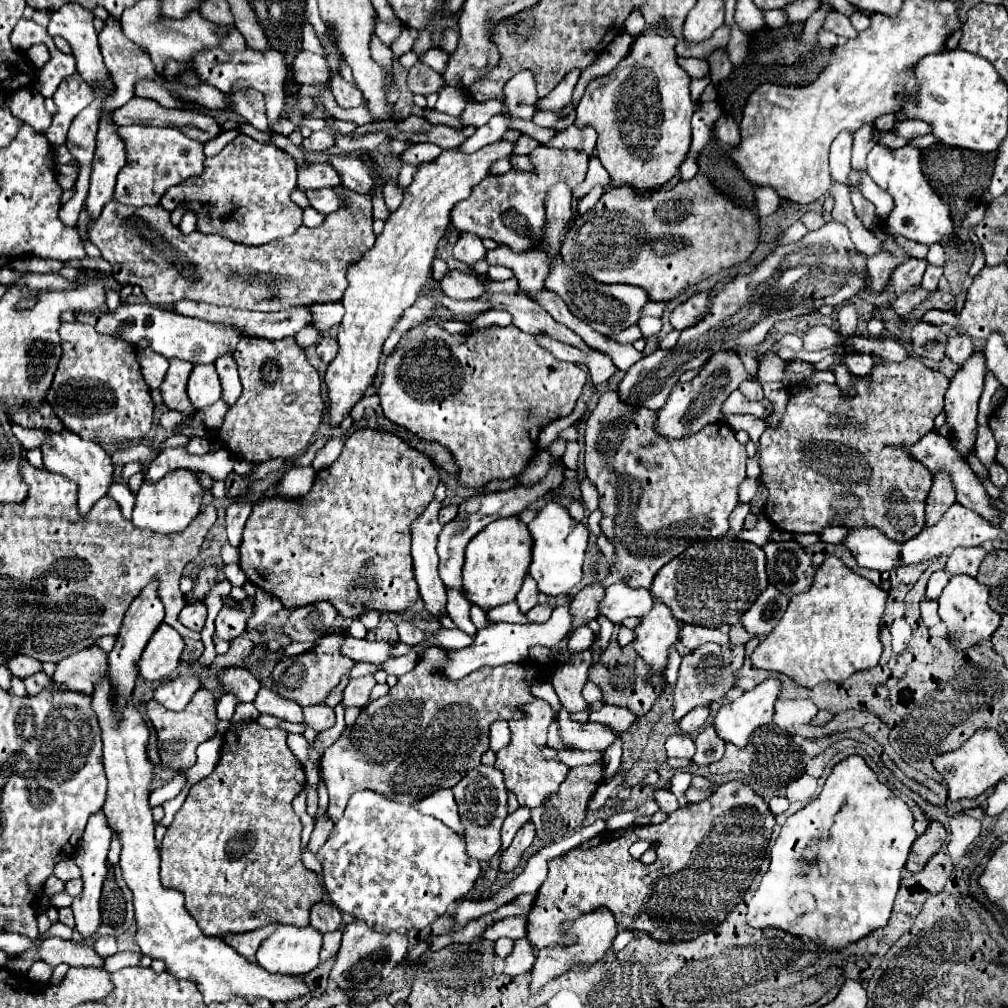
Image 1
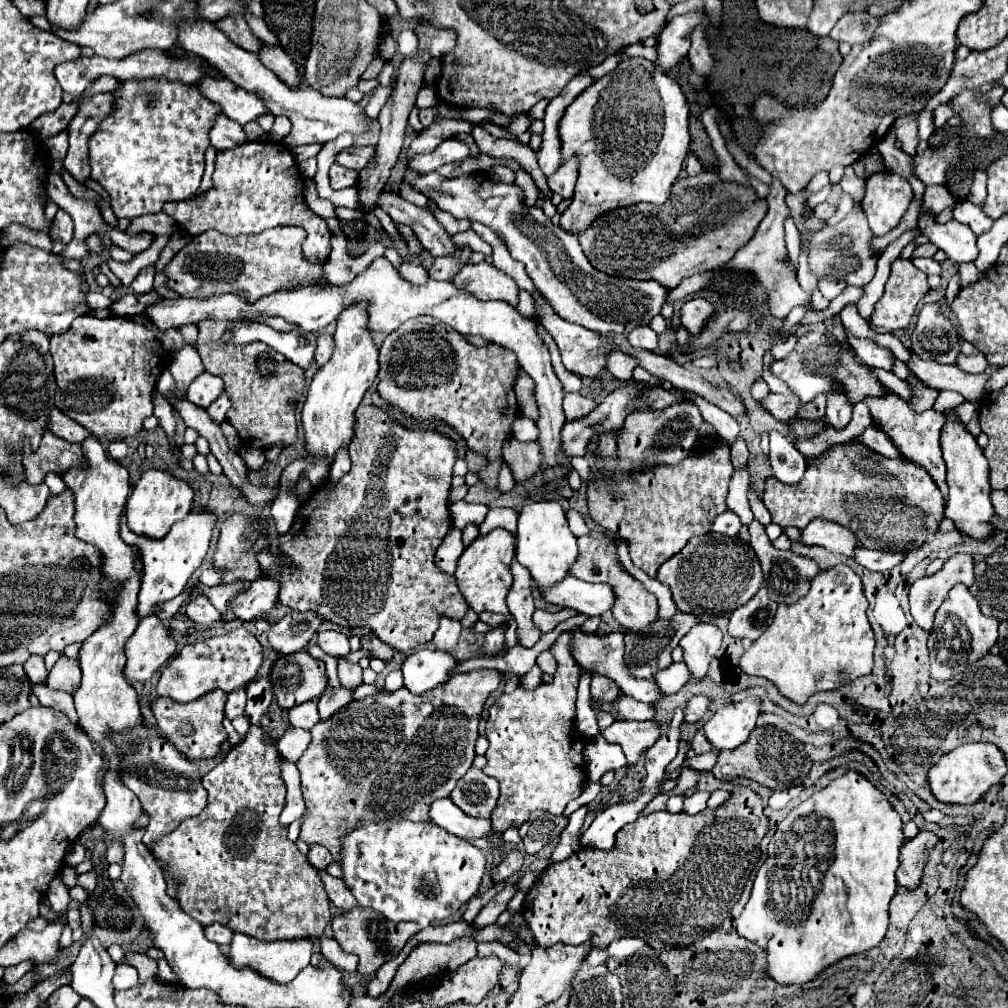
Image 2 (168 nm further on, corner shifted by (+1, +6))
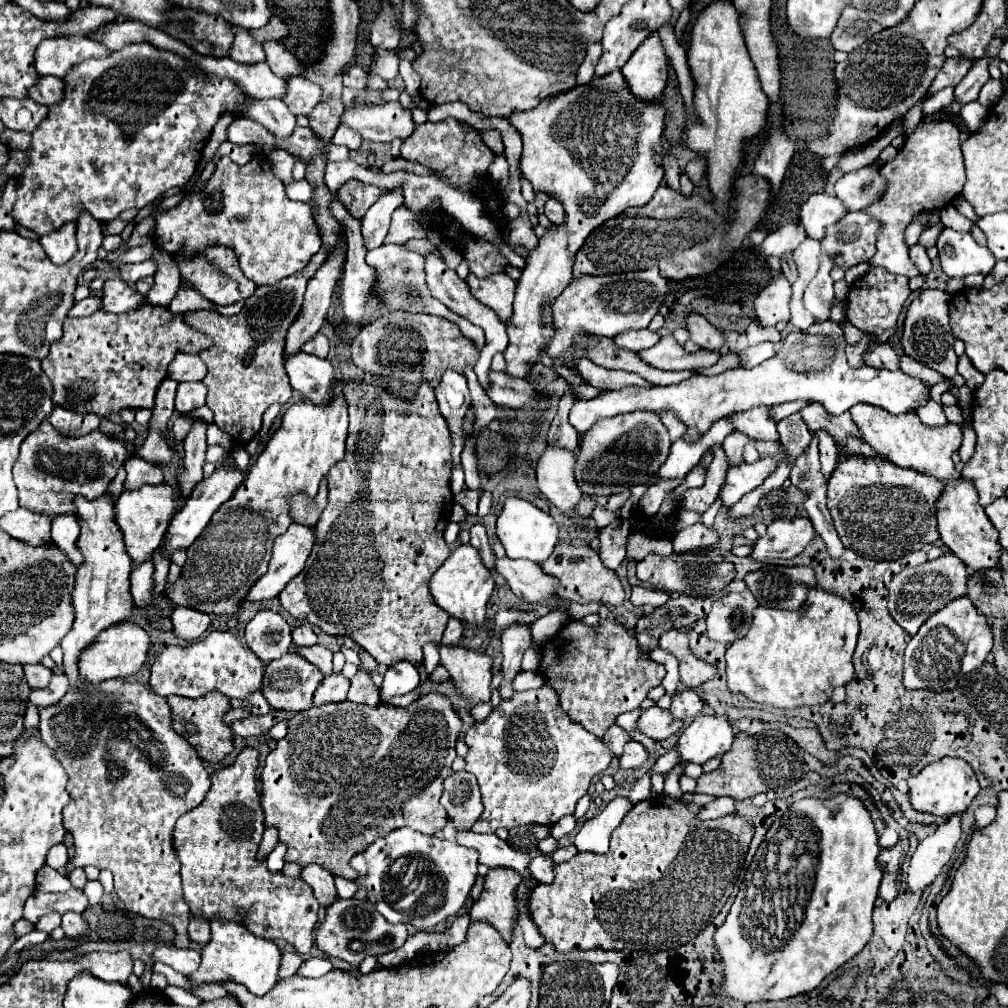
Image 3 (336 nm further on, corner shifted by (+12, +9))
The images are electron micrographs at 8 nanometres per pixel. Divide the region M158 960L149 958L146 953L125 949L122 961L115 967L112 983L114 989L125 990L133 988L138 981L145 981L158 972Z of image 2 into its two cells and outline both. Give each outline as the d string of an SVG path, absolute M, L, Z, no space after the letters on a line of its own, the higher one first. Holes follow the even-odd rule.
M125 949L125 955L122 958L122 963L129 964L136 968L139 981L145 981L148 977L156 975L158 972L158 960L149 958L146 953L134 952L129 949Z
M120 962L117 967L115 967L114 976L112 978L114 989L125 990L133 988L133 986L138 984L138 981L139 975L134 966Z

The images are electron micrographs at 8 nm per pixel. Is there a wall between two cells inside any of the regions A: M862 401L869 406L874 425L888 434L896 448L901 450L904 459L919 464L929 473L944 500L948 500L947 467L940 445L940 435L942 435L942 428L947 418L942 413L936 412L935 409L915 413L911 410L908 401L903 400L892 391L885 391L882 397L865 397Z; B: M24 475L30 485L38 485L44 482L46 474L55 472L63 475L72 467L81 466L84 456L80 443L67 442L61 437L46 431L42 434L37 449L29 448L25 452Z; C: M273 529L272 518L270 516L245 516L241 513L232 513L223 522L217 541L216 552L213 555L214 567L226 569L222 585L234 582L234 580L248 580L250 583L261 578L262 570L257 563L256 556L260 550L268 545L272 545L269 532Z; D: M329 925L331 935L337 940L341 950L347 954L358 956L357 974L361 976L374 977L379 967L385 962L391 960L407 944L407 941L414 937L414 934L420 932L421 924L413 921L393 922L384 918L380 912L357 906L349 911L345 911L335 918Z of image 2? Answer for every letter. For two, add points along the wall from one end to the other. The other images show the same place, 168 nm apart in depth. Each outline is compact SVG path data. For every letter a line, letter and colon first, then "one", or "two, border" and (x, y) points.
A: one
B: one
C: one
D: one

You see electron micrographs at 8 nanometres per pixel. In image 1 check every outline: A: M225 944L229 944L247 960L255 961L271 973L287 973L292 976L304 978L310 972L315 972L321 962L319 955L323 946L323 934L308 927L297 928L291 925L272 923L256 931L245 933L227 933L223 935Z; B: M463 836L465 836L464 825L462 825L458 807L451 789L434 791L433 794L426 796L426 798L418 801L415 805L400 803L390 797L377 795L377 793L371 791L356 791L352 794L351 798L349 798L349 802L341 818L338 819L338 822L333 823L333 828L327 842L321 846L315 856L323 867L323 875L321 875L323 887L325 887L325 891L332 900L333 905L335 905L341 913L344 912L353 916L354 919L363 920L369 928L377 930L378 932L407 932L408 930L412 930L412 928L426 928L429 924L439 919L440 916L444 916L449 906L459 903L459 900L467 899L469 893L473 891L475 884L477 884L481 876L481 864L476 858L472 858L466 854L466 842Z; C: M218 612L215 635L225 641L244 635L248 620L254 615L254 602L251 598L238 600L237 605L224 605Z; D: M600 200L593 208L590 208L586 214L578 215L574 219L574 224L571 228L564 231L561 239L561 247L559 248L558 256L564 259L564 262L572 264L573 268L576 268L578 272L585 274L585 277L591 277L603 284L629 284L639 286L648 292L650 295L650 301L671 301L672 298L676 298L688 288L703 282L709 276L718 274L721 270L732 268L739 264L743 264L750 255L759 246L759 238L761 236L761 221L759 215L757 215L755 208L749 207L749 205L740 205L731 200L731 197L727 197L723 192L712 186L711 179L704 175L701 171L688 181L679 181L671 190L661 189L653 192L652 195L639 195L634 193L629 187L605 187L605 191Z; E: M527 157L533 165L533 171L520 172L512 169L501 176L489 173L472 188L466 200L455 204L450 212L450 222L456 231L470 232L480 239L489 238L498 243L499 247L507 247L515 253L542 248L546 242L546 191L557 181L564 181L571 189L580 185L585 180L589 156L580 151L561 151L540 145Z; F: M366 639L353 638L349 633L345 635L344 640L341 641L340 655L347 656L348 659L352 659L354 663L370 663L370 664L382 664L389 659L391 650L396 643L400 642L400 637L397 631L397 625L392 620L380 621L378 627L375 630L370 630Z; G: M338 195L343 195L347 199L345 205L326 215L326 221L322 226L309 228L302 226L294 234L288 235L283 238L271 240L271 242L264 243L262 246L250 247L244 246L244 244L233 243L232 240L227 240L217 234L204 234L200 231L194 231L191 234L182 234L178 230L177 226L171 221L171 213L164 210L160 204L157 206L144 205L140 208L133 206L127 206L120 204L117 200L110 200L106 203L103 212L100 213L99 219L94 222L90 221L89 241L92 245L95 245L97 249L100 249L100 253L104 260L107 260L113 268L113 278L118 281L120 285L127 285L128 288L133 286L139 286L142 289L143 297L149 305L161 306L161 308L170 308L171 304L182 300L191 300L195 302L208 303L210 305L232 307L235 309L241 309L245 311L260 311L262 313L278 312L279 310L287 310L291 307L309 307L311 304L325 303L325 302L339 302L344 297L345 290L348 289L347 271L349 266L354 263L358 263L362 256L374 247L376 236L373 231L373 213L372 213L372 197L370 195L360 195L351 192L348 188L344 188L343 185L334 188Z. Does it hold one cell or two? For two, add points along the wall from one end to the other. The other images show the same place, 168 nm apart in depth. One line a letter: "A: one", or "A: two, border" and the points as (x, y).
A: two, border (280, 926), (270, 933), (256, 948), (255, 960)
B: two, border (416, 804), (415, 807), (421, 813), (437, 819), (462, 837)
C: one
D: one
E: one
F: two, border (366, 638), (370, 640), (387, 640), (395, 643)
G: one

